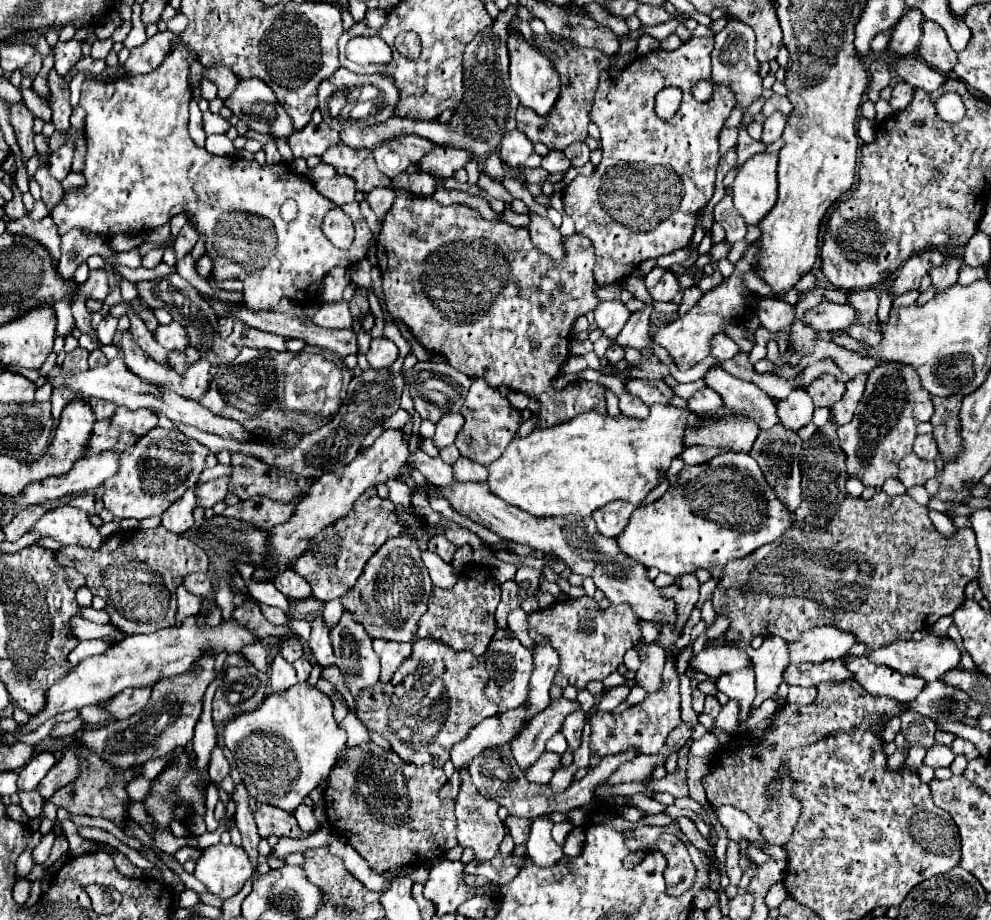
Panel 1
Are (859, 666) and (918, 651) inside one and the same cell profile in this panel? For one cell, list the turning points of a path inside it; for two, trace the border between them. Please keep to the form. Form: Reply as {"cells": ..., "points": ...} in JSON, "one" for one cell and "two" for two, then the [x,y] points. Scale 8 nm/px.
{"cells":"two","points":[[864,655],[876,665],[888,666],[901,674],[919,677],[928,683]]}

